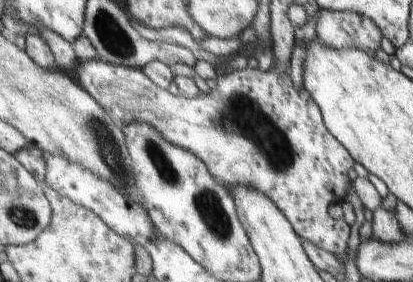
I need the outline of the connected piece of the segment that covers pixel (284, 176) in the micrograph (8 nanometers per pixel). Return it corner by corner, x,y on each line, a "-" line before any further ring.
101,58
80,60
72,76
121,127
133,123
150,124
162,132
169,142
198,156
227,188
243,185
267,193
289,217
303,240
326,250
339,260
347,256
351,228
343,219
335,220
329,214
329,206
341,203
348,196
349,172
355,168
356,158
328,129
320,104
313,95
303,86
293,86
290,65
286,79
281,69
272,67
264,72
249,67
228,73
219,72
217,86
208,94
201,93
192,99
183,95
174,96
169,90
157,86
144,69
110,63

